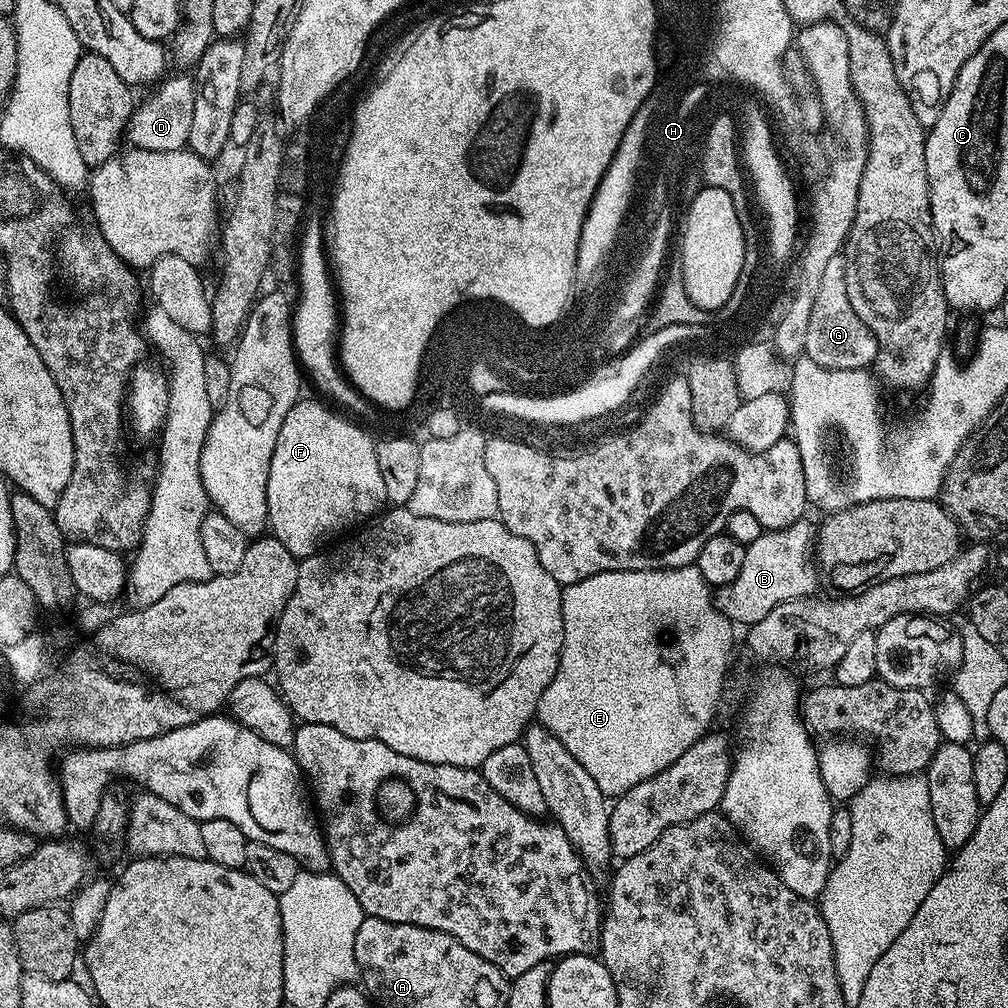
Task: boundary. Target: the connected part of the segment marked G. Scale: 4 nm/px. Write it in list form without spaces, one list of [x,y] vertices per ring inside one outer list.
[[[843,255],[830,258],[826,266],[826,275],[822,277],[815,290],[811,297],[811,307],[807,309],[808,323],[803,329],[806,334],[803,355],[818,362],[818,366],[830,370],[871,369],[876,363],[876,339],[866,322],[862,322],[858,314],[854,314],[854,306],[850,306],[850,294],[846,292],[846,266]]]

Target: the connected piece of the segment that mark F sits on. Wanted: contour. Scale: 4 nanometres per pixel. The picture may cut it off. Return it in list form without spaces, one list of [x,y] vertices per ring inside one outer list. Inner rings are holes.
[[[307,398],[297,402],[278,430],[274,454],[268,463],[268,481],[264,491],[268,503],[267,527],[271,535],[276,536],[278,542],[282,542],[282,546],[286,546],[286,550],[297,558],[316,555],[329,542],[335,541],[339,532],[347,533],[351,524],[359,525],[375,517],[386,504],[386,485],[382,482],[382,473],[378,471],[376,440],[368,437],[359,423],[351,424],[335,416],[331,412],[333,409],[328,408]]]

